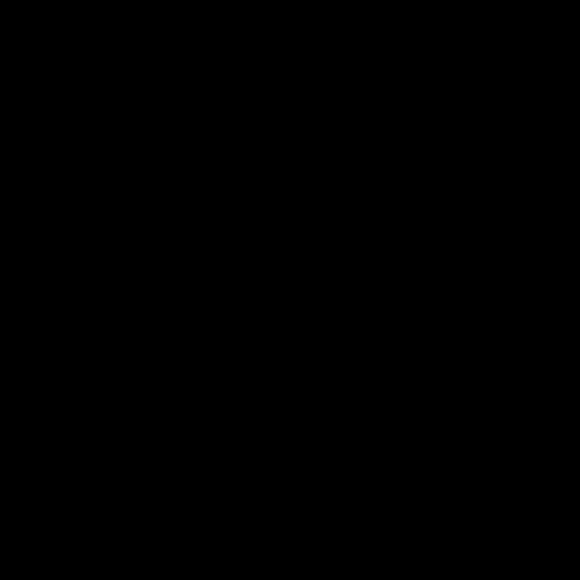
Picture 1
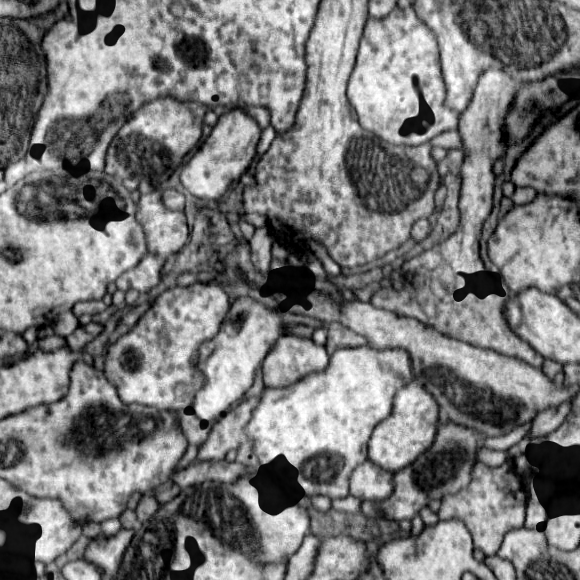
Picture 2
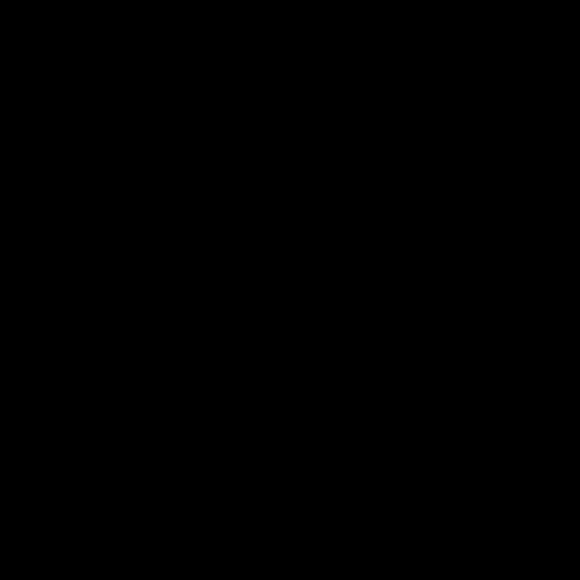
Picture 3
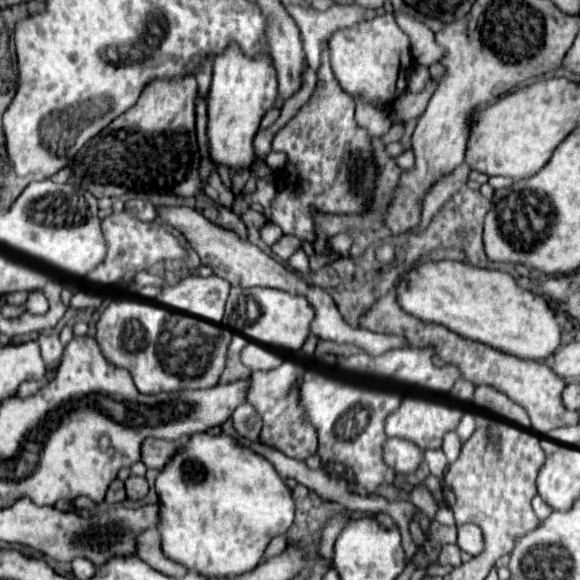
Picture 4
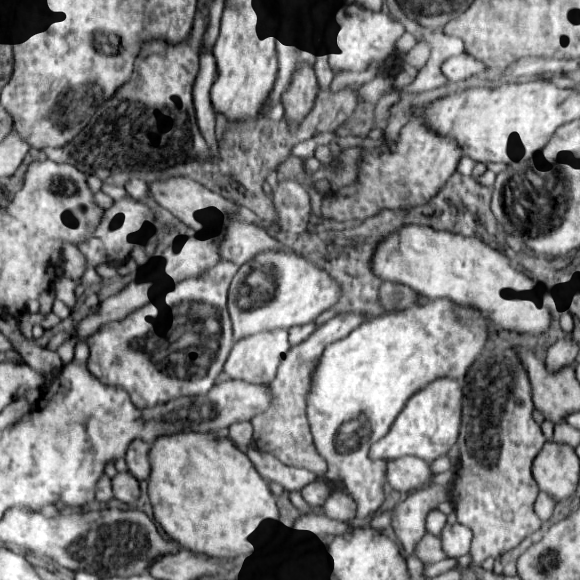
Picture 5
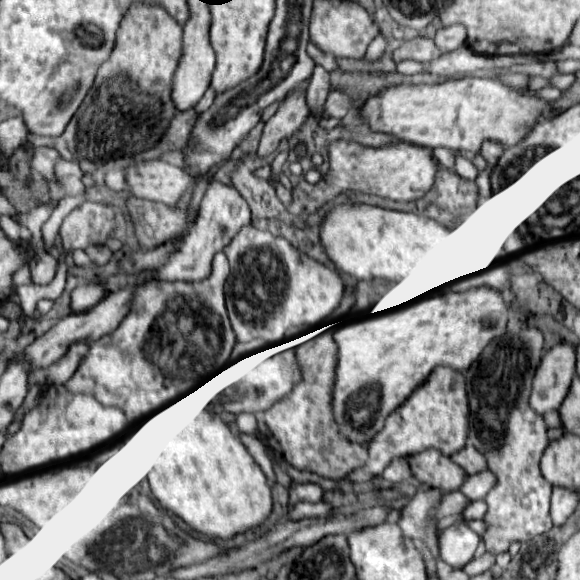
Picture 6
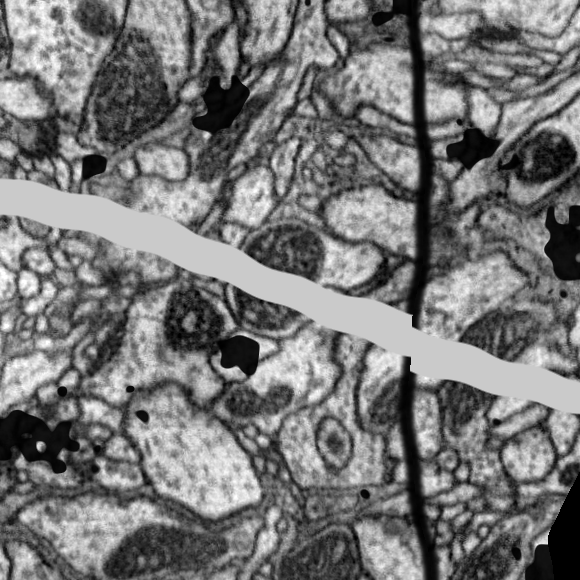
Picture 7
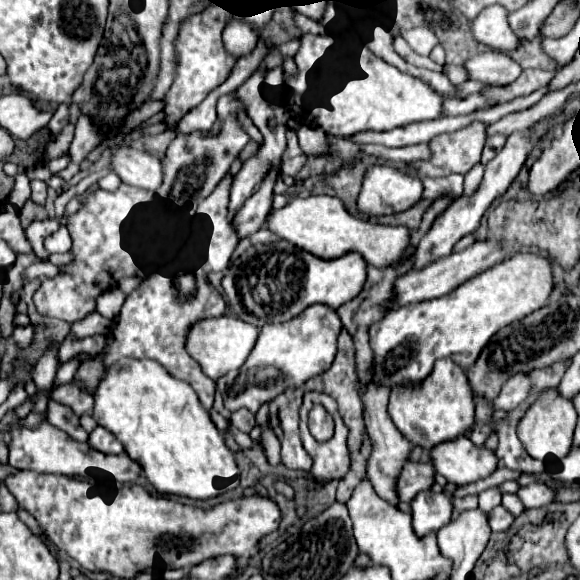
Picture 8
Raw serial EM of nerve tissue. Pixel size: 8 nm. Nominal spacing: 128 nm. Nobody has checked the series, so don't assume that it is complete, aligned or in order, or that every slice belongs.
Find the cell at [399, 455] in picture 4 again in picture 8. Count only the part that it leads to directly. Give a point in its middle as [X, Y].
[460, 461]

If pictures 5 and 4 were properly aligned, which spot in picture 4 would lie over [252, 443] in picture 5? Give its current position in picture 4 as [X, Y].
[256, 431]

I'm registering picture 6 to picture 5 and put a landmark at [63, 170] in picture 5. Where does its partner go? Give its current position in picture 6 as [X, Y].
[55, 165]

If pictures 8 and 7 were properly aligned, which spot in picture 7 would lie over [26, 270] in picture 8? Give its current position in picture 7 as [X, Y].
[27, 284]

